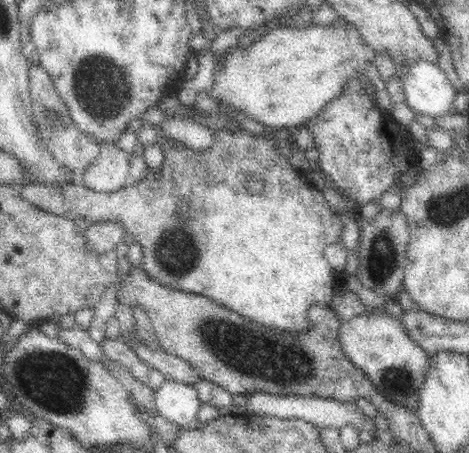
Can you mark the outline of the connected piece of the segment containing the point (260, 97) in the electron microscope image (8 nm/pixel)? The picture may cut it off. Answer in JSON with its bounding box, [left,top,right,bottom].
[208,20,377,131]

